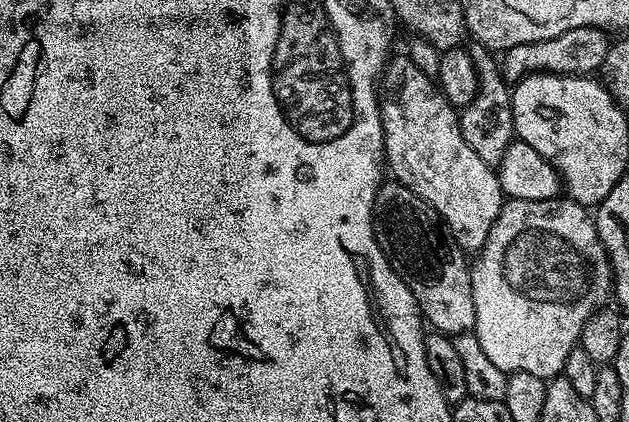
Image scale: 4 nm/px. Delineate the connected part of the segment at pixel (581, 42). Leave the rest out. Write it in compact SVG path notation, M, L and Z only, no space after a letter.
M590 25L575 27L546 41L523 43L504 50L499 68L505 74L506 81L510 83L522 81L524 77L530 77L533 73L561 73L565 77L593 75L600 70L603 59L607 59L610 44L610 34L604 29L596 29Z

